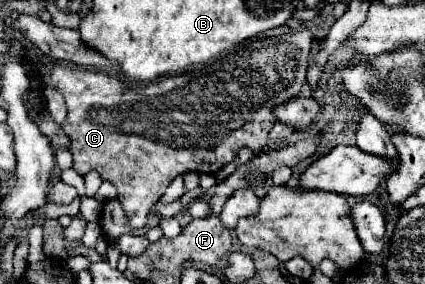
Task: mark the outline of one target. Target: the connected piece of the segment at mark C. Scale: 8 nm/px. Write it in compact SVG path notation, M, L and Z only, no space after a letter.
M304 29L288 35L244 41L206 65L146 83L142 85L142 121L140 117L136 117L136 113L128 111L128 107L138 95L138 89L130 87L118 77L110 77L106 73L96 73L90 69L74 71L58 65L46 71L42 79L44 85L58 89L66 99L68 117L64 119L62 129L72 143L70 151L74 155L74 169L80 175L86 175L88 171L98 171L102 179L110 181L118 189L118 199L126 211L132 229L138 231L146 227L152 205L164 195L166 187L174 181L174 177L186 171L204 171L214 175L222 167L232 163L238 149L242 147L252 147L252 151L256 153L262 151L262 147L268 143L268 133L278 121L274 117L274 109L280 103L294 99L306 81L312 39L314 35Z

